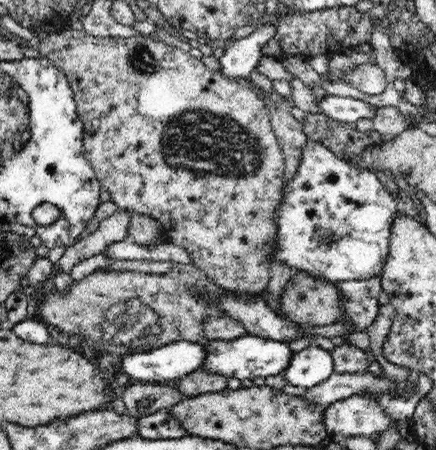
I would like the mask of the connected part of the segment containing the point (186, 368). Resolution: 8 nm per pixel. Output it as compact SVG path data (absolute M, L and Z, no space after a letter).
M173 342L150 352L122 354L120 368L124 374L146 383L174 383L204 362L204 342Z

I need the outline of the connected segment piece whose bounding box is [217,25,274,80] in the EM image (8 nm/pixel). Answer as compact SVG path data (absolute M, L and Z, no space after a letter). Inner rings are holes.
M259 25L254 33L235 41L234 44L227 48L223 55L217 58L220 64L220 73L222 73L226 79L230 80L248 79L252 71L255 70L256 64L260 62L260 56L263 54L260 50L262 44L266 44L268 38L272 38L272 36L274 36L274 26Z

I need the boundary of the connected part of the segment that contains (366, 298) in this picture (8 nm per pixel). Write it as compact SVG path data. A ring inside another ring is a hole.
M370 278L370 280L352 280L352 281L338 281L334 283L338 293L340 293L340 318L338 322L349 324L352 326L352 332L367 332L368 327L374 324L380 310L380 303L378 301L378 294L383 289L381 287L381 278Z

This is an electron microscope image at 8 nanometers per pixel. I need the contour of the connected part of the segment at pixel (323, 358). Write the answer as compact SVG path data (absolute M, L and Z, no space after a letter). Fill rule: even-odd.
M313 345L292 352L288 368L280 373L286 380L286 384L306 389L330 378L334 373L334 359L330 351Z

